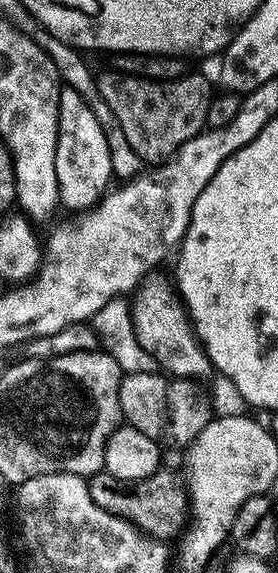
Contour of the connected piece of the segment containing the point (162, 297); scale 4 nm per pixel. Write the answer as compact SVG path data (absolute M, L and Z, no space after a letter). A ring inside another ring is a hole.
M158 274L147 275L133 292L130 317L133 320L135 336L167 376L201 380L201 375L210 367L210 358L194 334L194 325L175 284L167 276L166 280L164 276Z

